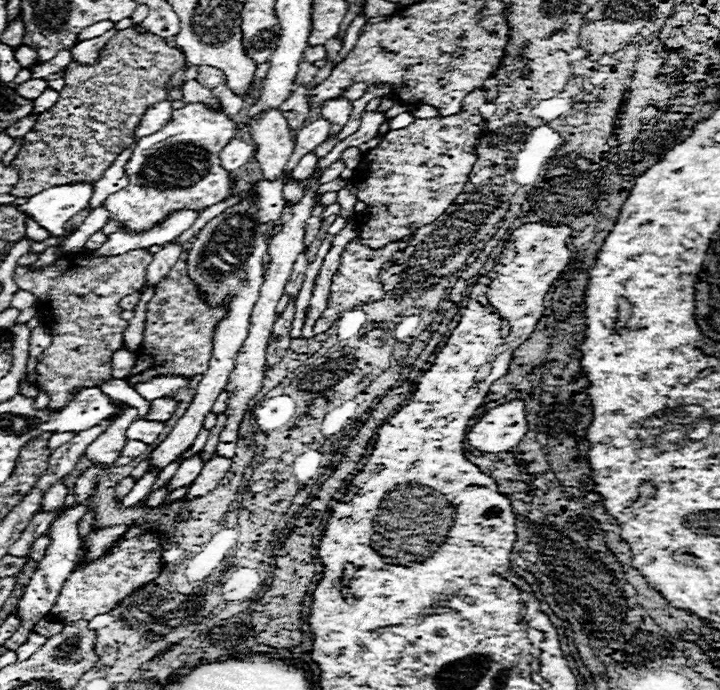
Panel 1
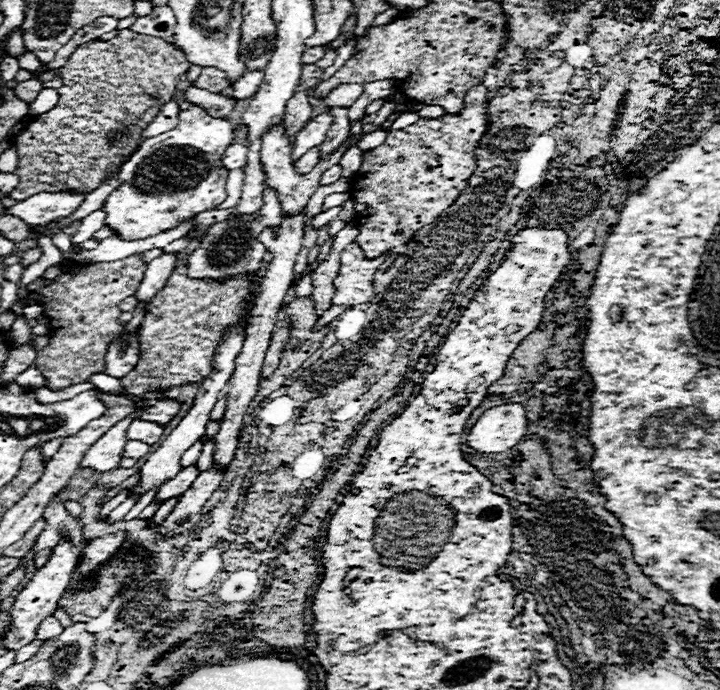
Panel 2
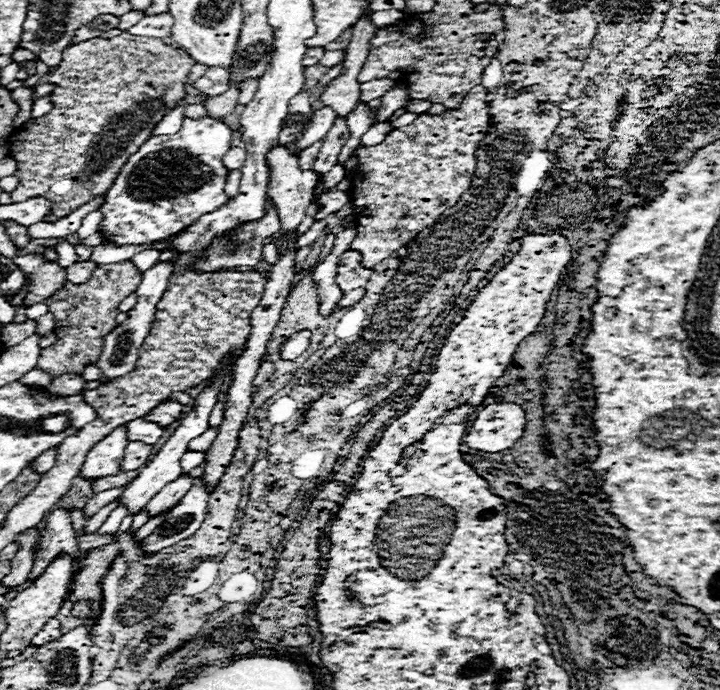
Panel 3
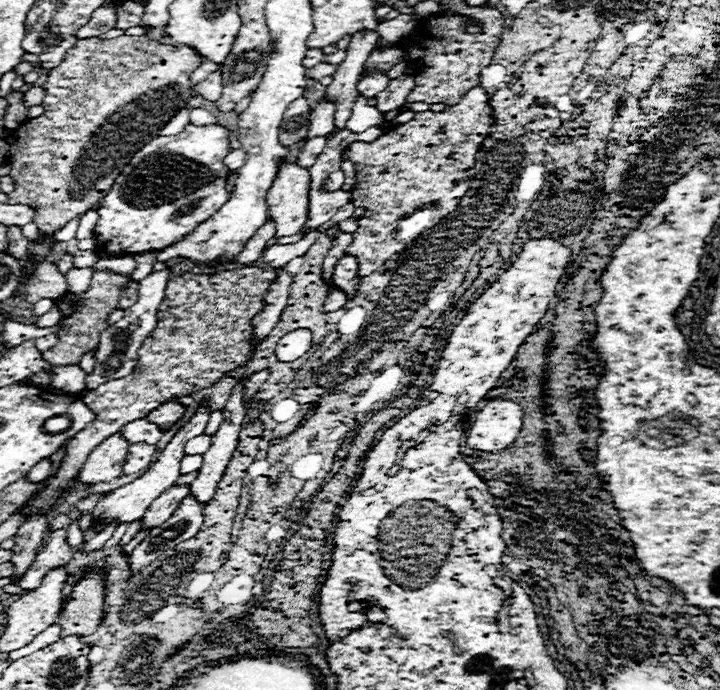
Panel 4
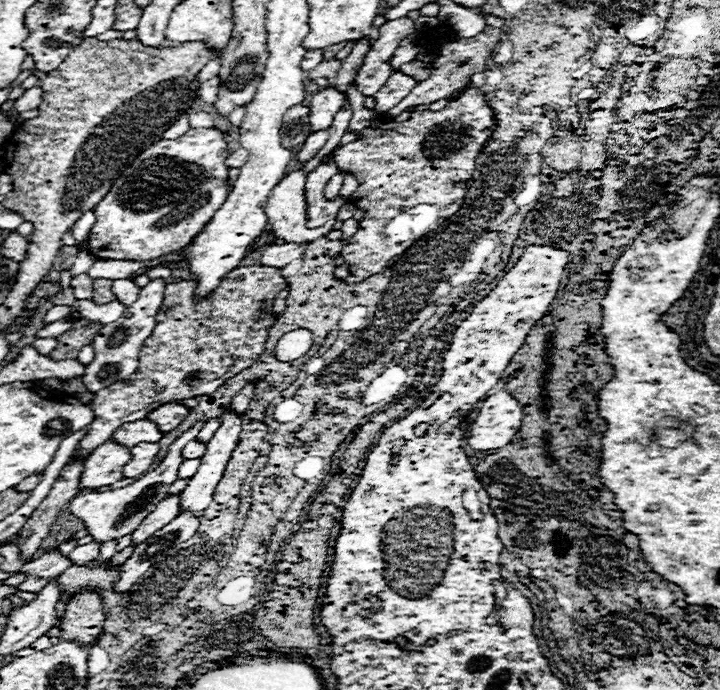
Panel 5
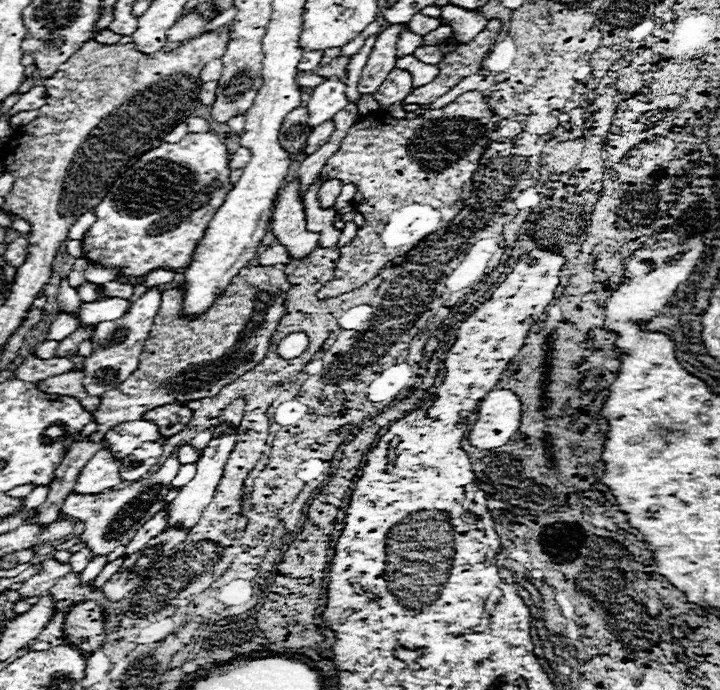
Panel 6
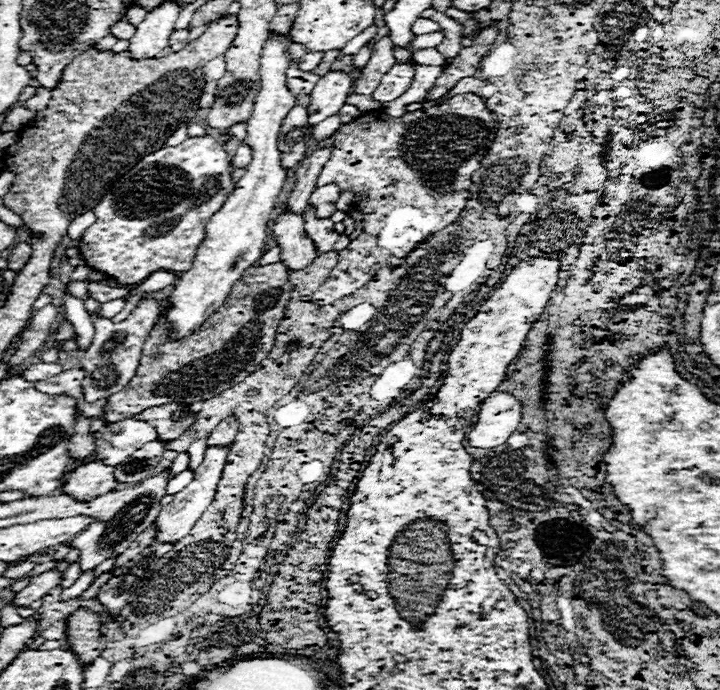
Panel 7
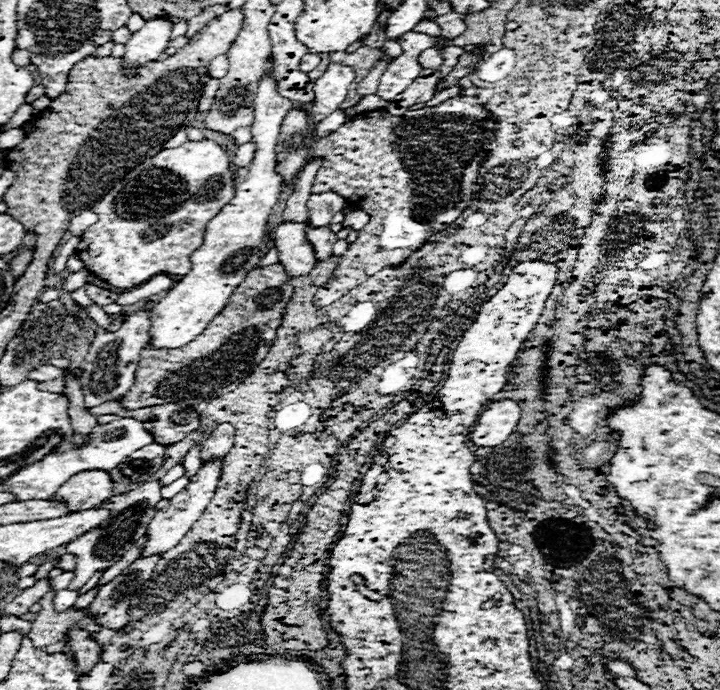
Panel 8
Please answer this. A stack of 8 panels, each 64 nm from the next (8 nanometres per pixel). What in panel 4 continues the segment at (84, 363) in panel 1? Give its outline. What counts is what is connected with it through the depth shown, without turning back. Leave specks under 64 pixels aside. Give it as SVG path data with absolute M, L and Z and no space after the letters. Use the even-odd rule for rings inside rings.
M96 272L92 278L92 284L88 288L88 292L84 292L82 296L70 294L66 292L64 296L58 298L56 306L62 310L62 330L58 332L58 344L46 352L42 352L42 358L48 360L52 366L58 364L78 364L82 354L88 350L96 350L98 346L98 338L100 332L104 328L108 328L108 314L118 306L120 300L120 286L126 282L124 276L118 274L106 274L106 272Z

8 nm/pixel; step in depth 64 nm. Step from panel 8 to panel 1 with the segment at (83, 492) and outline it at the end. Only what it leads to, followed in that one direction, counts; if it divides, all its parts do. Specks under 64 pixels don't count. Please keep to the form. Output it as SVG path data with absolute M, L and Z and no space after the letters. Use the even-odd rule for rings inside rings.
M124 406L118 418L88 446L86 458L98 466L110 468L118 460L124 444L126 444L126 430L138 418L138 410Z

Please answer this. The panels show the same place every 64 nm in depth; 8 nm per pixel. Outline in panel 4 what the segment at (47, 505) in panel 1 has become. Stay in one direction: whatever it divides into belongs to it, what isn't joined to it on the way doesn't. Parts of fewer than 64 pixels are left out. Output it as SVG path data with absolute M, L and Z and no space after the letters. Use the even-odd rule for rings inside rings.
M56 514L50 522L50 534L46 538L46 548L44 552L40 552L36 556L36 560L30 564L26 578L22 578L22 582L18 582L18 586L22 586L24 590L34 590L36 586L40 586L42 578L58 568L58 566L66 566L72 558L72 550L66 544L66 528L68 528L70 520L64 514Z

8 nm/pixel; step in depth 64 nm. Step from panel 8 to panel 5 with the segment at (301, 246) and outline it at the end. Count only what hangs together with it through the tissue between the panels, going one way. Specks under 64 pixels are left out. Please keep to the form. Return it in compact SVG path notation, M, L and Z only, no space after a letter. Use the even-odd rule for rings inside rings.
M294 170L292 174L286 174L282 182L278 182L278 186L272 190L268 202L266 202L266 210L268 210L268 228L272 230L274 238L282 238L288 244L310 244L316 238L322 238L330 230L336 219L330 220L325 224L325 228L308 229L306 228L306 196L304 196L304 184L306 184L306 176L302 170Z

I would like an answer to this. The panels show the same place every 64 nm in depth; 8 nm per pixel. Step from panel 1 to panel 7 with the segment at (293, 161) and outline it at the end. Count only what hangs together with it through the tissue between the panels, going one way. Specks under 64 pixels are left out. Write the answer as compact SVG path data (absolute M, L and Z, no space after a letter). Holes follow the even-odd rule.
M330 70L324 74L312 94L310 94L310 106L308 106L308 116L310 116L310 126L322 122L324 118L338 114L338 110L344 106L348 98L348 90L352 86L352 76L340 70Z

